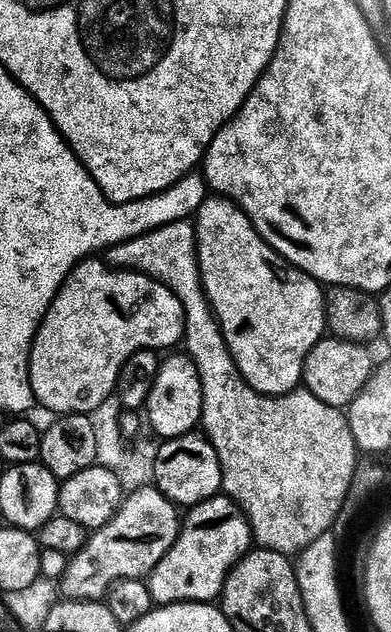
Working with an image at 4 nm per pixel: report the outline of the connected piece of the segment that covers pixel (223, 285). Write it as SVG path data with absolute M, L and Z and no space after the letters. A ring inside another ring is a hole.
M208 196L194 215L193 225L199 238L199 270L203 274L203 288L223 329L223 338L231 350L239 375L258 394L278 396L300 389L305 360L316 344L323 341L323 329L329 321L324 287L310 274L285 261L262 238L255 223L239 207L239 203L230 198Z

